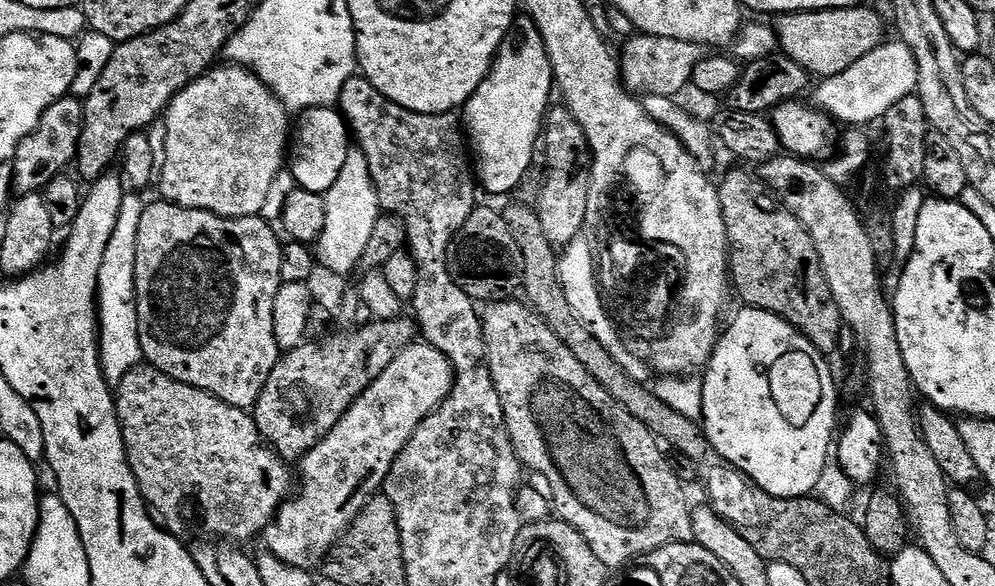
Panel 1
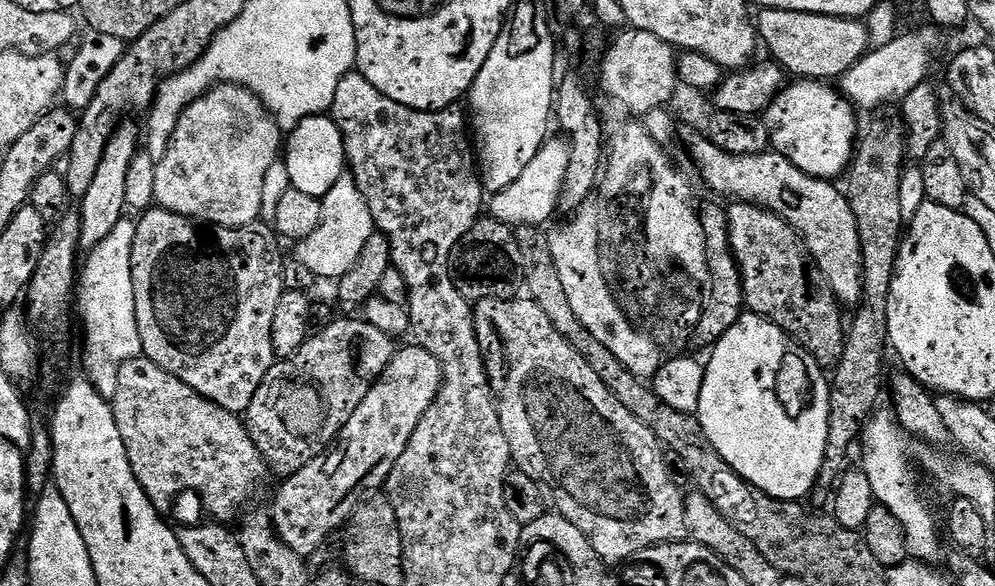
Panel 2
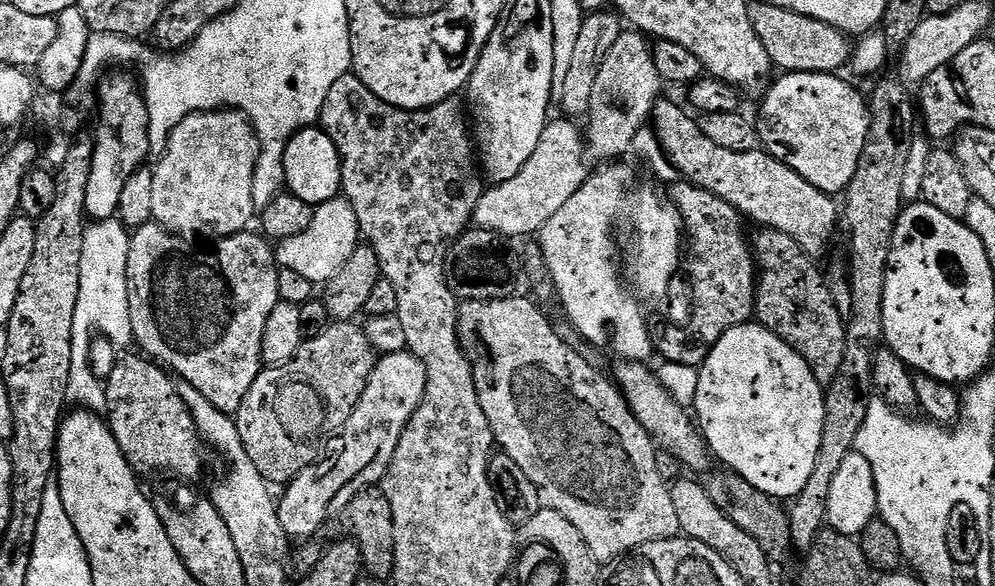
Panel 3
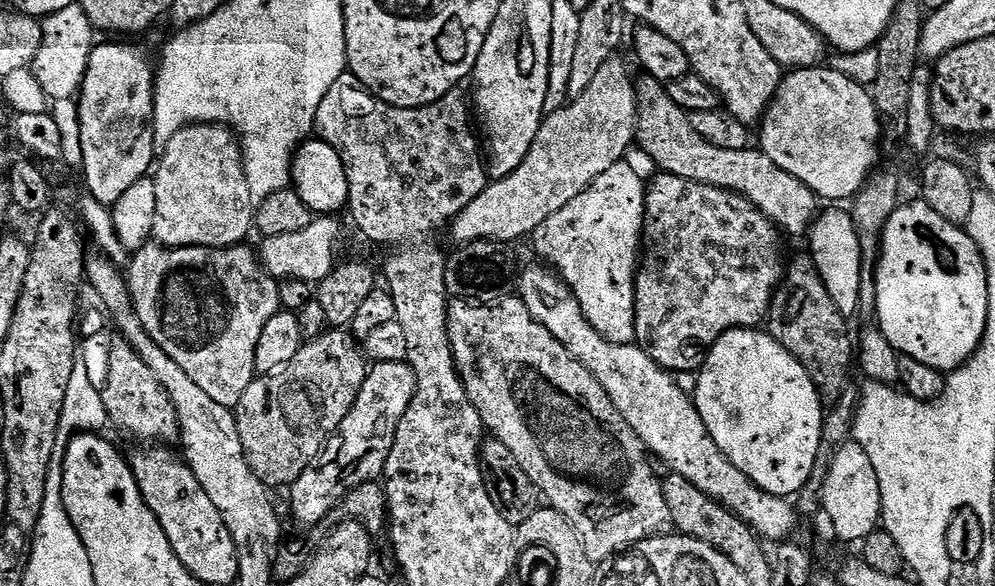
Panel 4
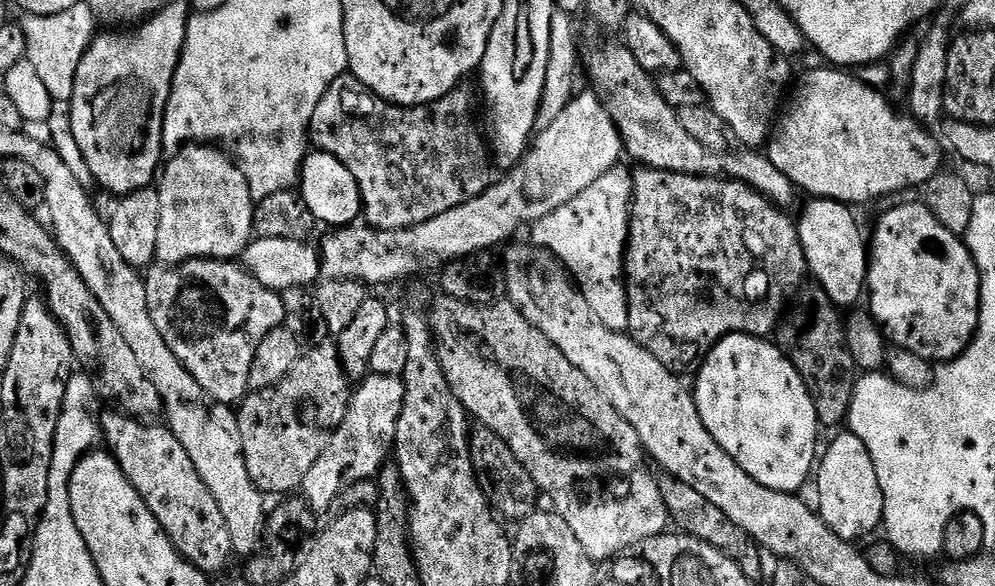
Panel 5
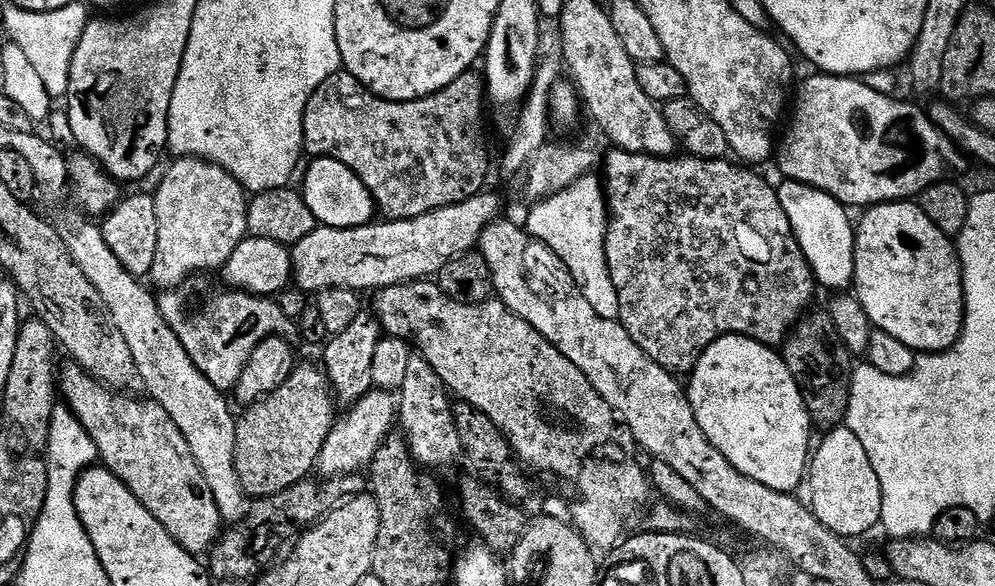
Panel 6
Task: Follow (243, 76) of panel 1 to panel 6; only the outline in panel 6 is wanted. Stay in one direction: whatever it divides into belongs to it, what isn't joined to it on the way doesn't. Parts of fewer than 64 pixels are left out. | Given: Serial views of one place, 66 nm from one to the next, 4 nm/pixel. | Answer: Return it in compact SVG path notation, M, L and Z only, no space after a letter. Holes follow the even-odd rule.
M176 158L171 161L168 173L160 180L160 189L154 192L156 201L156 213L158 214L158 254L154 254L154 266L150 273L150 280L160 287L160 290L169 288L178 288L185 280L191 280L197 274L212 274L212 271L223 269L224 263L234 254L236 247L248 236L248 201L249 197L244 191L244 187L237 182L224 168L218 167L217 164L211 164L208 160L199 158Z

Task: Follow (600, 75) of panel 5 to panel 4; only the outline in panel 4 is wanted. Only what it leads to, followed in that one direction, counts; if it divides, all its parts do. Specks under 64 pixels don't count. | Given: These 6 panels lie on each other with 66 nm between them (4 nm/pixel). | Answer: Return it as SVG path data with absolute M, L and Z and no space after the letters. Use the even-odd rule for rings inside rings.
M644 74L638 80L638 115L636 135L638 144L657 164L657 169L674 174L678 178L693 180L699 184L709 184L737 192L760 208L766 218L777 228L792 236L803 237L811 229L818 215L818 197L793 174L776 166L762 151L755 147L746 150L726 150L714 146L702 138L690 126L690 115L670 98L667 87L653 76Z

